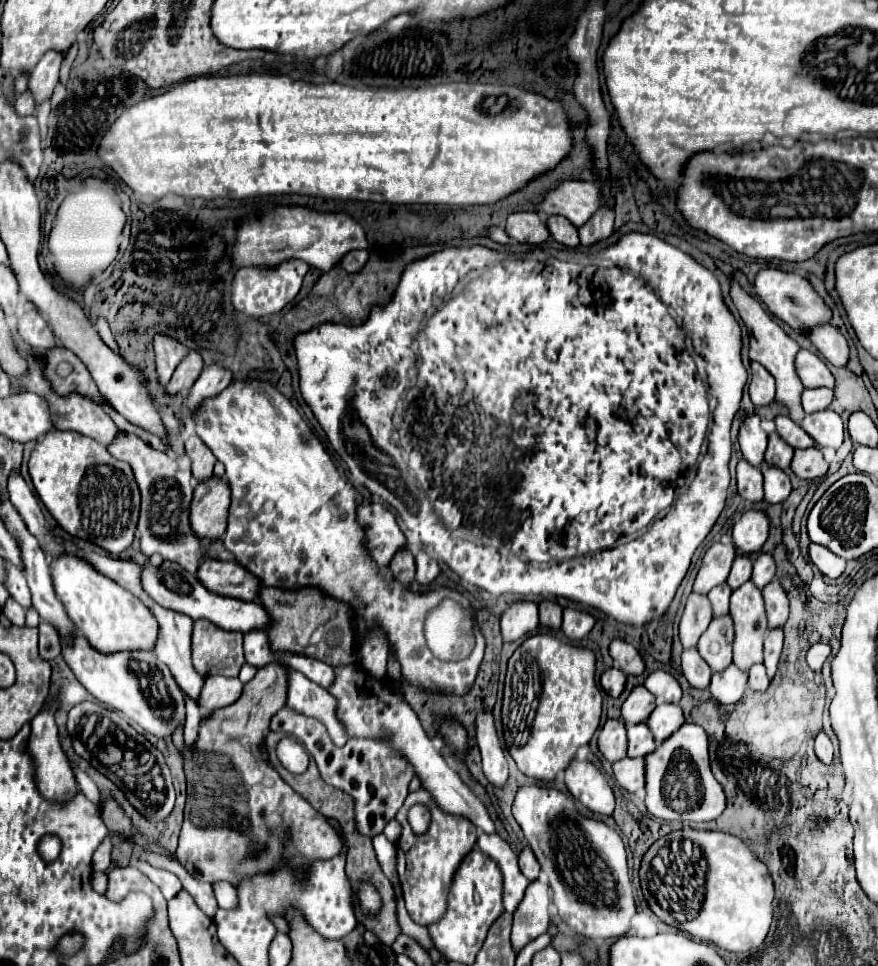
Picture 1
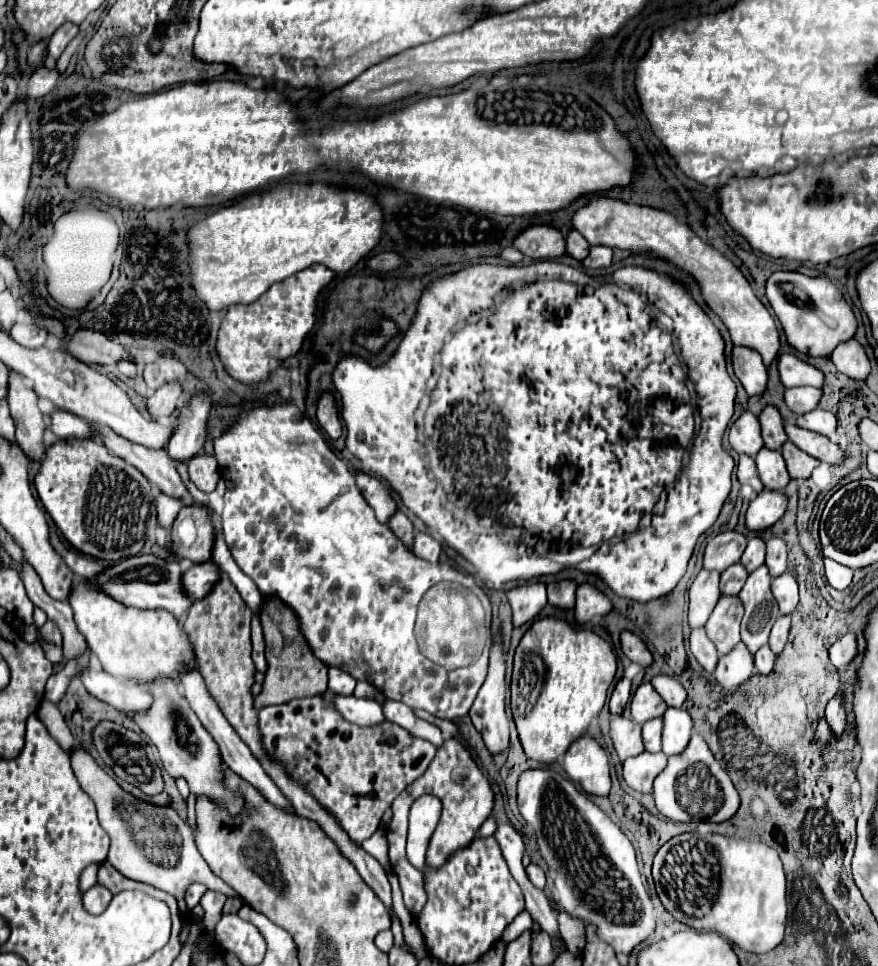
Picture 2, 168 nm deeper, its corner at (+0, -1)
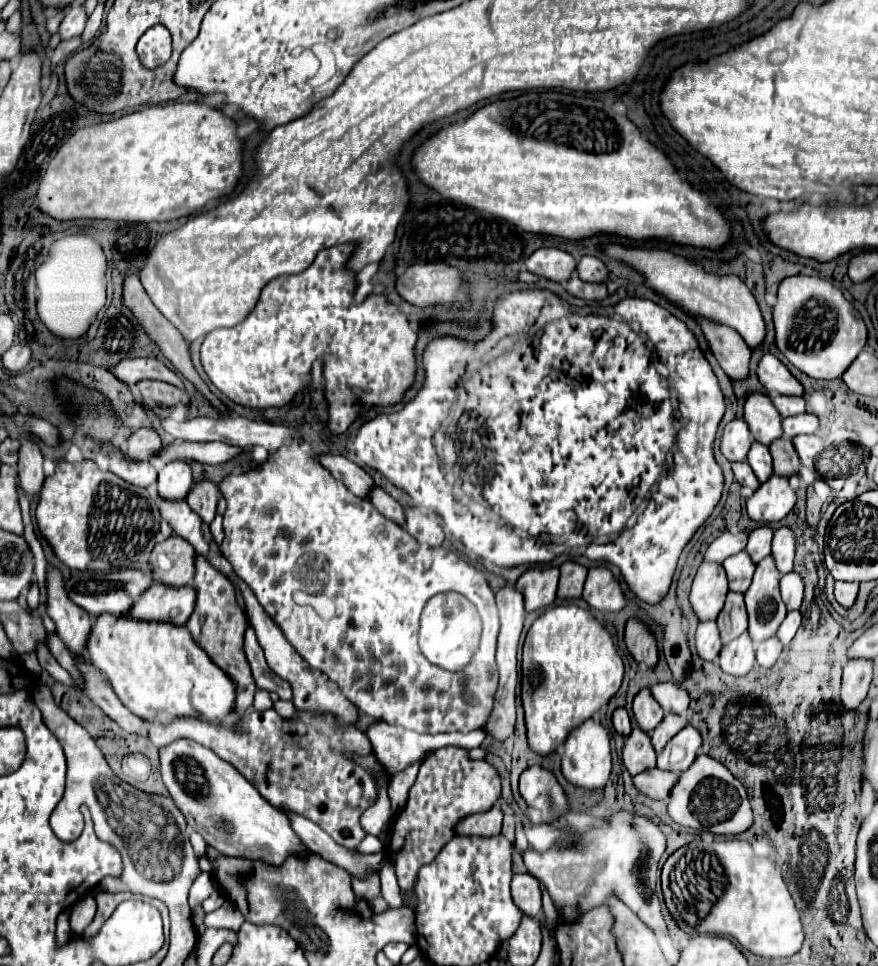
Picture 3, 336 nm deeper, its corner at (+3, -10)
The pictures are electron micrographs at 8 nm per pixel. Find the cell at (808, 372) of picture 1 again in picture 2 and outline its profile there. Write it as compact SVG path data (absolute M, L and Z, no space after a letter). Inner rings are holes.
M781 353L777 359L777 371L783 387L821 387L823 385L823 373L815 369L813 365L801 361L793 353Z

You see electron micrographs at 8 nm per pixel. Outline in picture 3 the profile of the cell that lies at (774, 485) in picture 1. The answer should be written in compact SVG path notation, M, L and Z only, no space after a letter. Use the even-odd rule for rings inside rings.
M758 442L752 444L752 448L748 452L748 464L752 466L752 470L754 470L756 478L760 480L760 484L770 480L770 476L774 474L772 456L770 456L768 446L764 446L764 444L758 444Z

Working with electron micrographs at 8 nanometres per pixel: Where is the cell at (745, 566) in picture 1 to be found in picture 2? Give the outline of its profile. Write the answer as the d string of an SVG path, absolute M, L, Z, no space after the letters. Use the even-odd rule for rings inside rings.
M763 537L749 539L747 549L745 549L743 557L741 557L741 563L745 565L745 569L749 573L755 571L757 567L761 567L765 563L765 541L763 541Z

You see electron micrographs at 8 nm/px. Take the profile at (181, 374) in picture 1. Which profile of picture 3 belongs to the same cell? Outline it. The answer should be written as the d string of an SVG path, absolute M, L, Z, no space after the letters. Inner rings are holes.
M140 428L128 438L128 460L152 460L162 446L162 438L154 428Z

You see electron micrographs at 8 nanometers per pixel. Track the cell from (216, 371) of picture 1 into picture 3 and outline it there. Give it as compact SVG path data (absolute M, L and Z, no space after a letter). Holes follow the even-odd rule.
M176 460L166 464L160 472L158 472L158 496L162 498L186 498L188 490L192 488L192 470L186 462Z

